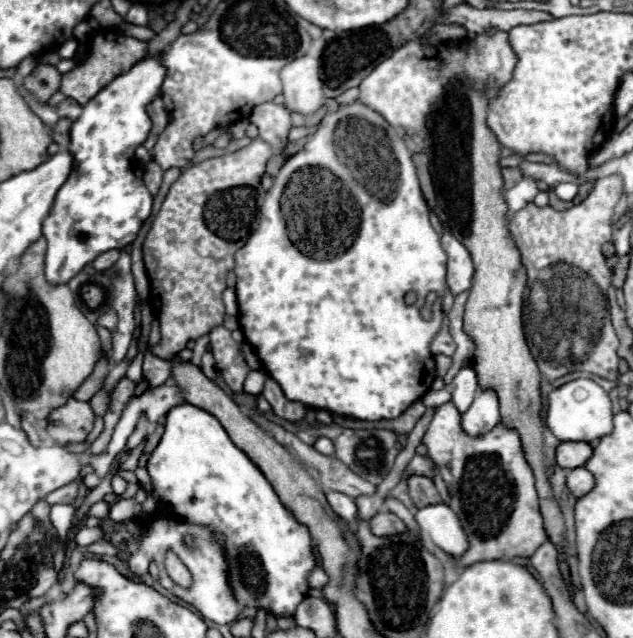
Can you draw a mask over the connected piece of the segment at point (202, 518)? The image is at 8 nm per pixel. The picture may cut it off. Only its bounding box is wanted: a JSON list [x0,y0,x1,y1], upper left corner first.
[148,402,314,618]

